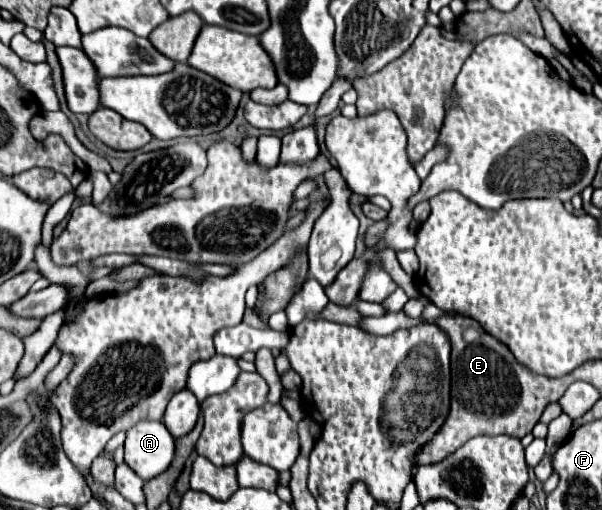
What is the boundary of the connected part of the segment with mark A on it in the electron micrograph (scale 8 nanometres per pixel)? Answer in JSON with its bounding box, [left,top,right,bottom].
[125,421,175,479]

